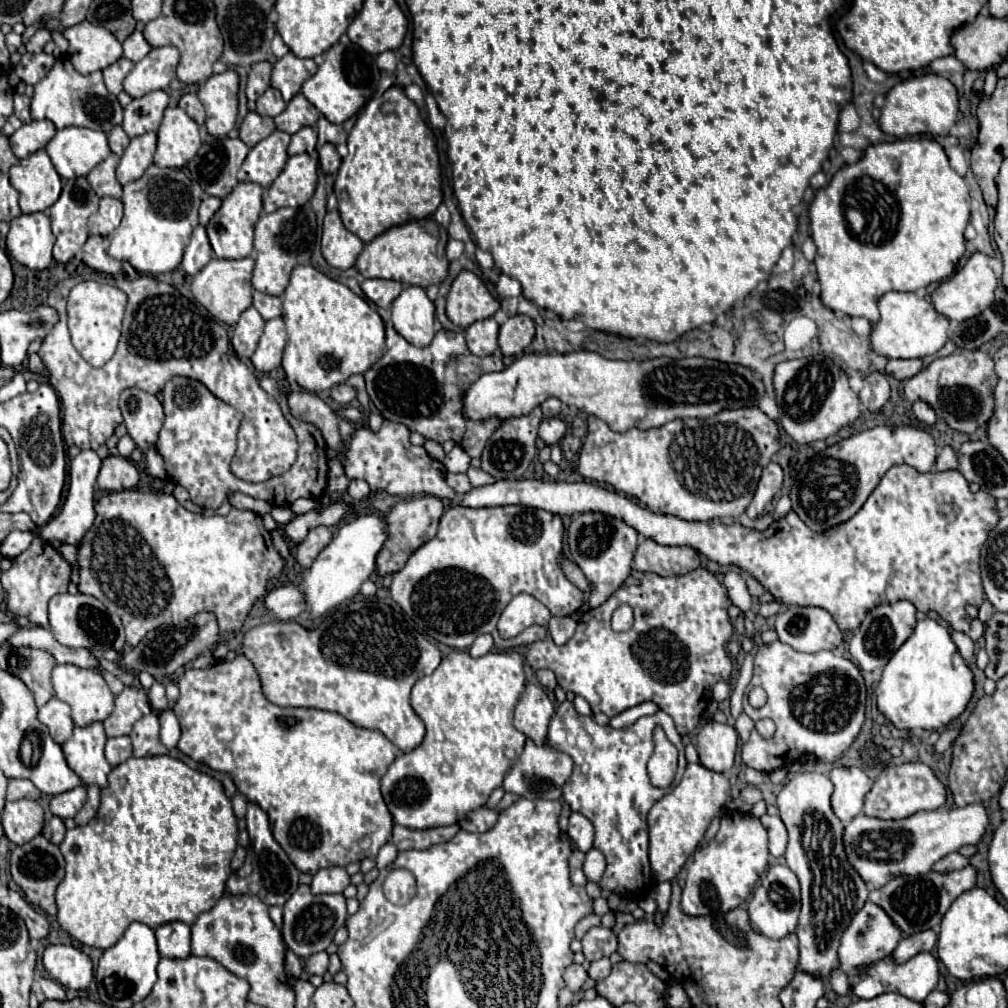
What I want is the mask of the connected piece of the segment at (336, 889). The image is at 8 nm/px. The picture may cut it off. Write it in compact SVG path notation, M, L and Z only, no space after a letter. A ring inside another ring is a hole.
M327 867L313 875L311 891L313 895L325 895L325 893L343 893L343 889L349 885L349 875L343 867Z

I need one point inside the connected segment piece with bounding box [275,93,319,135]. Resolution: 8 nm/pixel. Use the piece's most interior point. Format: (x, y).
(300, 113)

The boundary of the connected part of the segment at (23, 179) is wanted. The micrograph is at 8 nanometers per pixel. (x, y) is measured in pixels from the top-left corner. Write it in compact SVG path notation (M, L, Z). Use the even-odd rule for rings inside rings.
M45 149L13 165L9 177L21 195L19 207L23 213L43 212L59 199L61 177Z

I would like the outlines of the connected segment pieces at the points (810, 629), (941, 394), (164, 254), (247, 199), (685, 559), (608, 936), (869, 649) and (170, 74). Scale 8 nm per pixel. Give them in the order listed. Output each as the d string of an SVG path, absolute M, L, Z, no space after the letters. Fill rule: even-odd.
M791 605L785 613L777 615L775 629L781 643L787 643L803 653L817 653L823 649L833 651L843 643L837 623L821 607ZM791 625L797 625L799 633L791 633Z
M955 351L949 357L935 359L929 367L919 371L915 377L905 381L907 401L925 401L933 407L939 419L951 425L959 433L975 433L985 427L993 417L993 389L997 385L997 375L993 369L993 359L985 351Z
M151 165L143 177L123 187L125 215L121 225L109 237L109 255L117 261L129 261L139 273L159 275L173 271L181 263L183 249L199 223L199 203L201 189L189 179L185 169L161 169Z
M239 183L221 203L219 211L211 217L207 225L207 235L211 241L211 247L217 257L221 259L243 259L249 257L253 251L253 229L261 213L261 195L263 187L257 183Z
M645 539L635 553L635 569L657 575L685 575L699 567L699 553L693 547L659 545Z
M593 927L585 933L581 939L583 943L583 955L587 961L597 961L601 957L609 957L617 949L617 937L611 929L605 927Z
M897 601L893 605L881 605L869 611L861 627L853 633L853 639L849 643L849 653L853 661L863 671L875 671L877 667L885 667L887 661L895 655L895 651L909 639L909 635L915 629L915 605L909 601Z
M155 47L151 53L135 63L133 71L125 77L123 87L131 97L143 97L157 89L167 89L175 77L179 51L175 47Z

